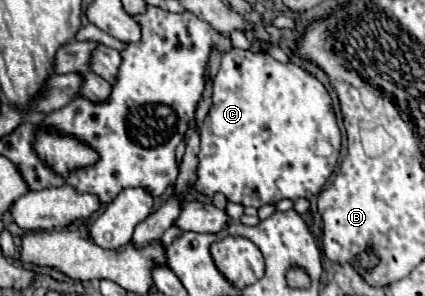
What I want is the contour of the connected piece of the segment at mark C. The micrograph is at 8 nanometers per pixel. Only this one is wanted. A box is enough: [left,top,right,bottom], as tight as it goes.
[192,49,340,207]

